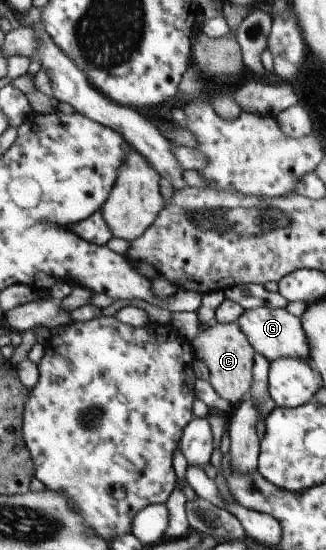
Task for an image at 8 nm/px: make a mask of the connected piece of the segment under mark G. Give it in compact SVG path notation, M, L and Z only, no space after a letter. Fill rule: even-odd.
M266 305L248 308L235 322L238 324L238 329L244 333L250 347L268 362L272 362L278 357L292 357L292 359L304 359L304 361L310 359L308 341L302 331L299 318L288 313L285 308L271 308Z

